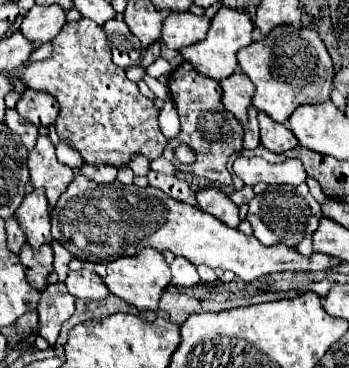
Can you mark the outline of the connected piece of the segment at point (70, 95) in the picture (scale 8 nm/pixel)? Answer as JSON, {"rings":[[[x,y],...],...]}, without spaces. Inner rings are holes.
{"rings":[[[91,19],[65,23],[51,44],[51,59],[23,67],[21,75],[31,89],[49,93],[59,103],[59,119],[55,123],[59,137],[75,147],[85,163],[93,165],[103,163],[119,169],[125,167],[135,153],[151,161],[161,157],[169,139],[159,129],[159,109],[139,93],[137,83],[125,77],[125,69],[111,61],[103,29],[91,23]]]}

